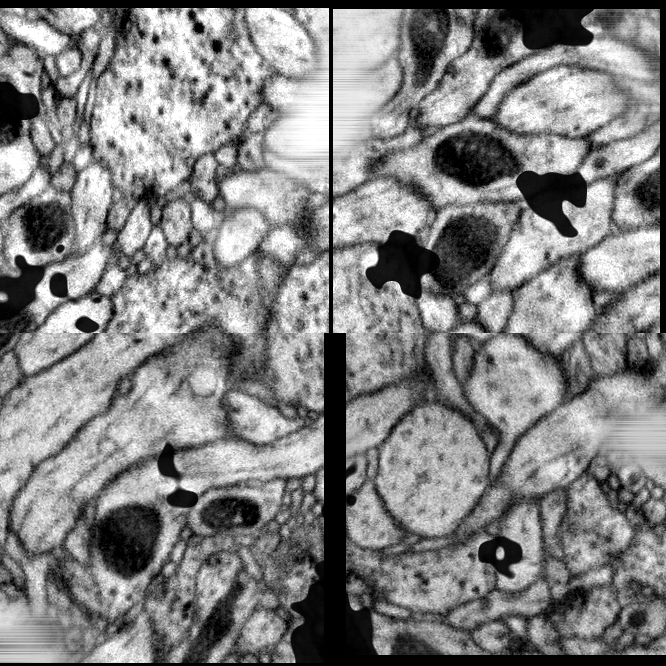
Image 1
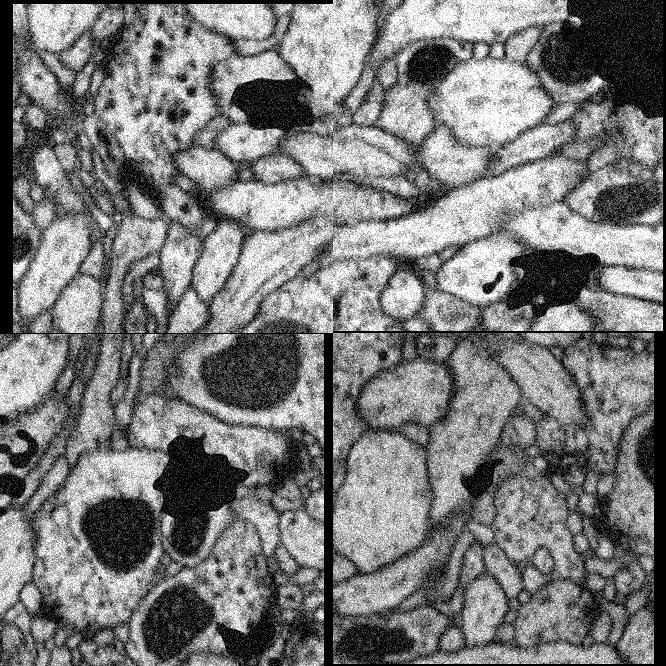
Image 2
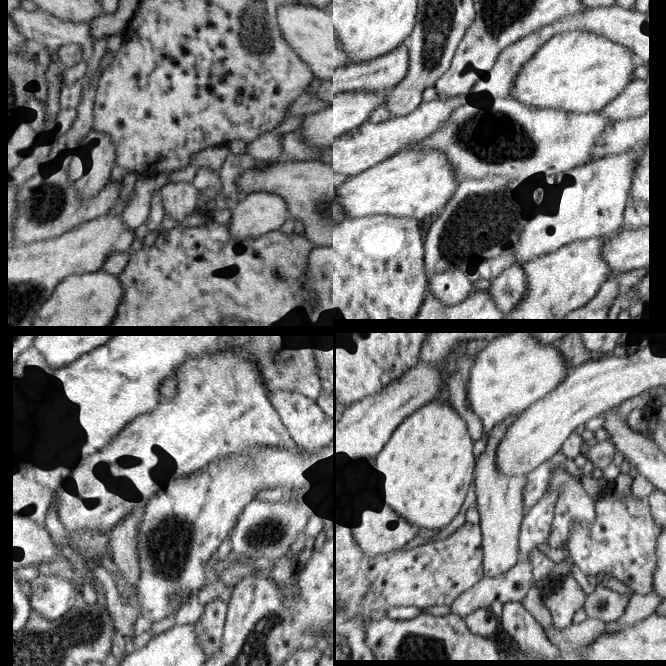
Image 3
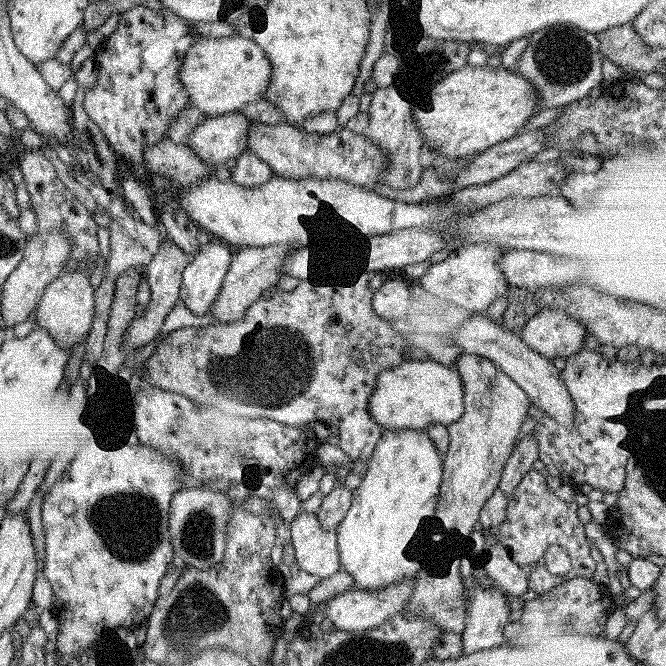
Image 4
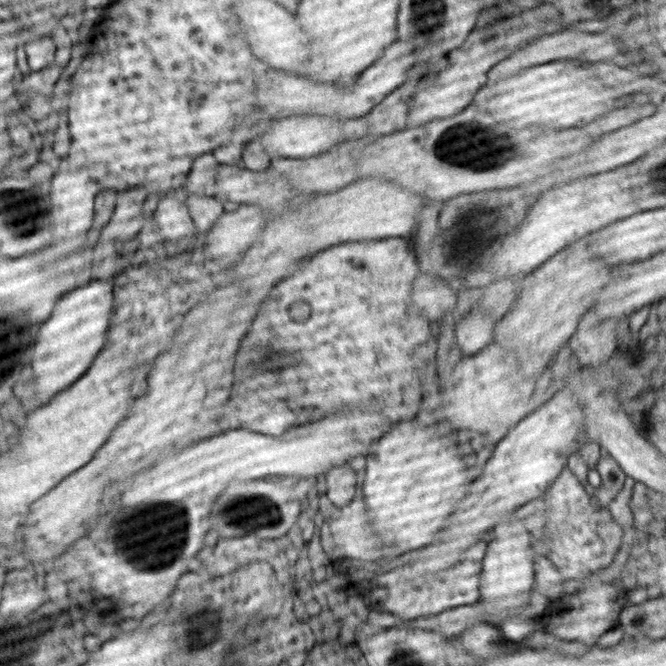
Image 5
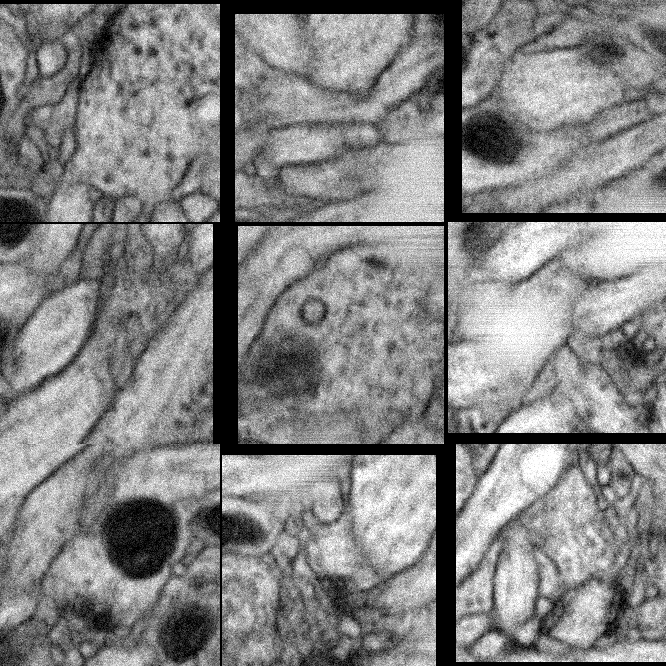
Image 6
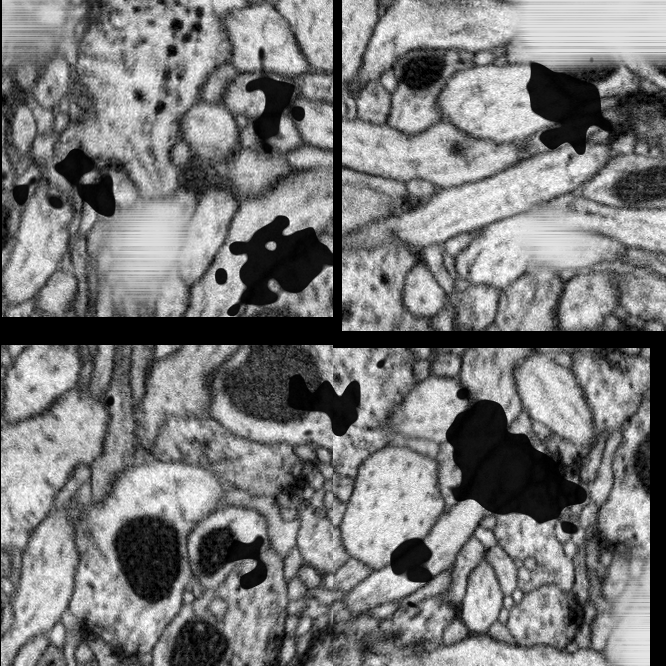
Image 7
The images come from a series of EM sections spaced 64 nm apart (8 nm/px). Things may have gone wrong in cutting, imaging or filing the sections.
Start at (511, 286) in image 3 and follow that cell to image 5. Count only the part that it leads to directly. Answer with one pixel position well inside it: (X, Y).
(500, 296)

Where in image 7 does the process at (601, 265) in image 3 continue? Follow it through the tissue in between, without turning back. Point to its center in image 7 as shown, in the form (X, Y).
(527, 311)

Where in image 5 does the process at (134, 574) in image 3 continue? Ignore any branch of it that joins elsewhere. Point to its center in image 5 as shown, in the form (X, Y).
(98, 529)

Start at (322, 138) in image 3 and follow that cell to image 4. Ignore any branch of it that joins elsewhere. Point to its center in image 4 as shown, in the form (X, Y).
(215, 141)

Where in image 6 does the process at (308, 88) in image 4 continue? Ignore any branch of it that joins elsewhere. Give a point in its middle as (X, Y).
(358, 24)

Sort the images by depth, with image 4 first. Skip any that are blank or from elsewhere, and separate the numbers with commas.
4, 2, 7, 6, 5, 1, 3

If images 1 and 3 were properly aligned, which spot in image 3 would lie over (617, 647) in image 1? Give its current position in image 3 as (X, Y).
(583, 631)

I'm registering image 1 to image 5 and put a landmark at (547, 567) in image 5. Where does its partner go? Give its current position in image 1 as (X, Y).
(553, 565)

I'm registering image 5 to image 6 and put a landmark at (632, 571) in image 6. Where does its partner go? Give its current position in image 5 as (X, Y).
(633, 569)

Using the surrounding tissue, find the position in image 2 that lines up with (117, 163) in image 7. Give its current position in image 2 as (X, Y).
(138, 188)

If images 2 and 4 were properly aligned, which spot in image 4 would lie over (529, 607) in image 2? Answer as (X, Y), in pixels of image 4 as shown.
(541, 605)

